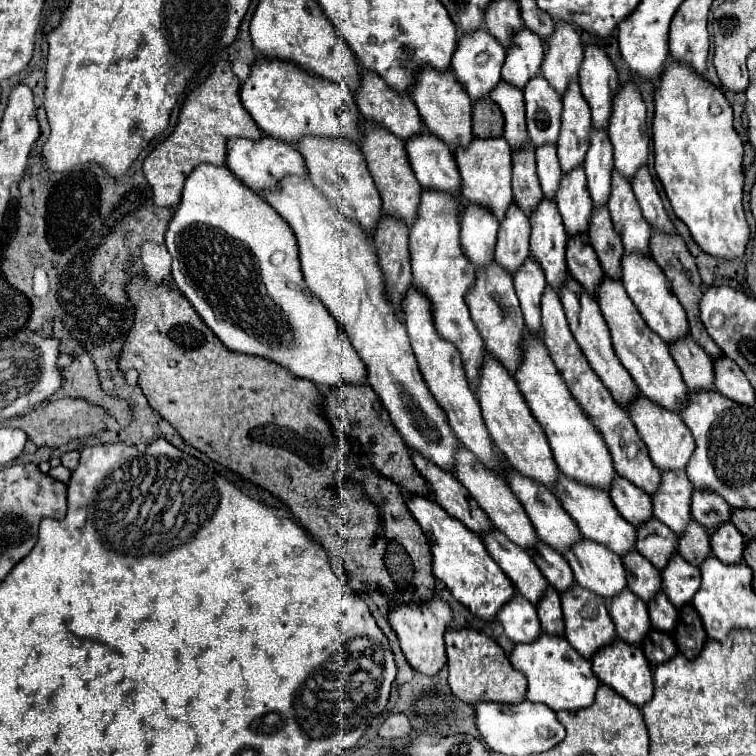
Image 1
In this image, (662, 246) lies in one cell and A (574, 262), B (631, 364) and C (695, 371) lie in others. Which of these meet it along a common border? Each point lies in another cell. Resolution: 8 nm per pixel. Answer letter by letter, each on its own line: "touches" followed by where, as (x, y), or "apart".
A: apart
B: apart
C: touches (700, 346)

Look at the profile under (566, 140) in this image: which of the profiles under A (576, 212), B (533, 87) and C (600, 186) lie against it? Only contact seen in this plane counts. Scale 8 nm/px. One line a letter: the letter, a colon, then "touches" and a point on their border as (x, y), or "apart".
A: touches (572, 168)
B: touches (560, 119)
C: touches (588, 145)

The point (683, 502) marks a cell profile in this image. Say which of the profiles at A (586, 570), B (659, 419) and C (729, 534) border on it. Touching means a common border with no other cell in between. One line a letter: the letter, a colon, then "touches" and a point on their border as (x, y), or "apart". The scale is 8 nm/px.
A: apart
B: touches (672, 469)
C: apart

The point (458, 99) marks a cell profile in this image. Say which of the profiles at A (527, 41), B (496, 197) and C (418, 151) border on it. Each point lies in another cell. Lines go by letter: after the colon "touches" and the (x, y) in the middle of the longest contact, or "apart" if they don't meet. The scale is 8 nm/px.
A: apart
B: touches (463, 146)
C: touches (439, 138)

